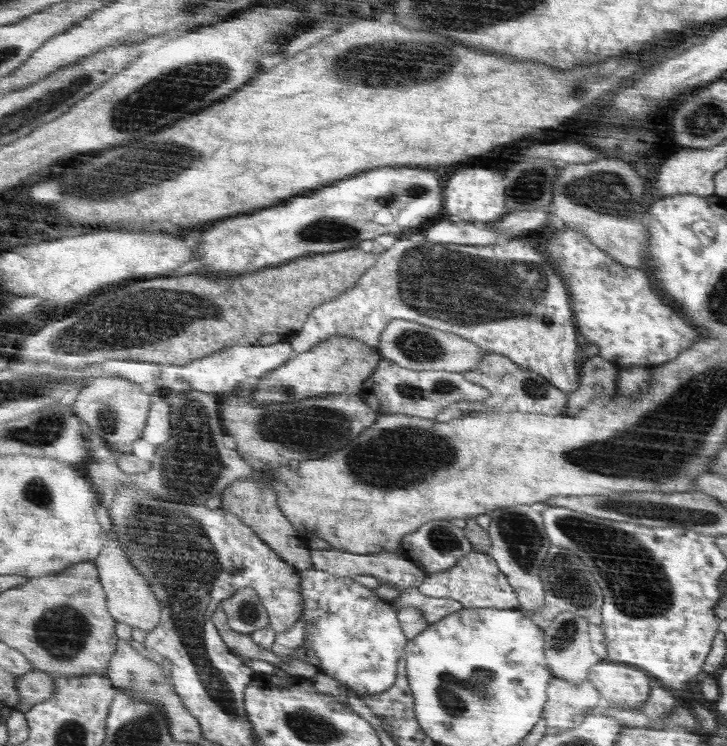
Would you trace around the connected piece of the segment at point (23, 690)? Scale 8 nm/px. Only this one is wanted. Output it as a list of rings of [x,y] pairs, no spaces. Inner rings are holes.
[[[32,671],[18,677],[16,688],[22,696],[20,711],[30,712],[37,704],[42,704],[56,695],[56,679],[58,676],[44,671]]]

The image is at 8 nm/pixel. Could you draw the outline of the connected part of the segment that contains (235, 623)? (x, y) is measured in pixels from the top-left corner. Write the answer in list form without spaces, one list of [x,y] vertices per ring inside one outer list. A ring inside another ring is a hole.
[[[242,589],[220,604],[227,616],[227,625],[240,635],[251,636],[269,626],[269,613],[254,589]]]

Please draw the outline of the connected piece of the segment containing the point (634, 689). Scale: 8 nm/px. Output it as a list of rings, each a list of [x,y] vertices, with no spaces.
[[[601,660],[588,672],[587,680],[610,706],[641,708],[650,696],[652,678],[638,667]]]

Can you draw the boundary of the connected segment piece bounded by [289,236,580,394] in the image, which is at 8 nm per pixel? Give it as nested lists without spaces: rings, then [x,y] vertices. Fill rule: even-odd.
[[[524,236],[490,246],[433,243],[426,239],[422,242],[400,240],[378,255],[377,263],[365,272],[354,288],[318,307],[301,331],[290,338],[289,344],[297,355],[338,336],[353,338],[370,349],[377,349],[385,328],[395,319],[405,319],[462,336],[488,352],[510,357],[515,365],[540,373],[552,385],[570,394],[578,387],[576,354],[580,354],[580,350],[566,292],[568,287],[556,276],[550,263],[552,261],[538,252],[538,244]]]

